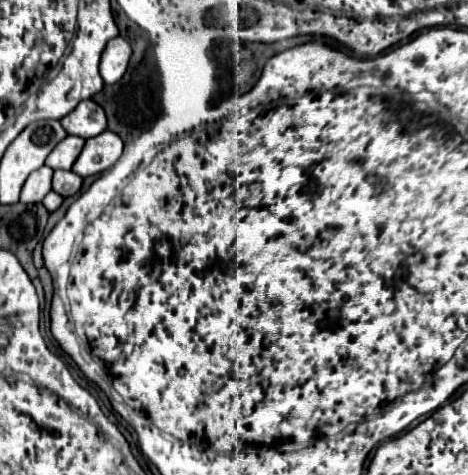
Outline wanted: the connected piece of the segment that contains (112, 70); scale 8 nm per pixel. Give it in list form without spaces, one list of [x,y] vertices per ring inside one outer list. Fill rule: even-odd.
[[[121,36],[109,40],[99,64],[99,72],[105,84],[115,84],[117,80],[121,80],[121,76],[127,70],[129,58],[131,58],[131,46]]]

